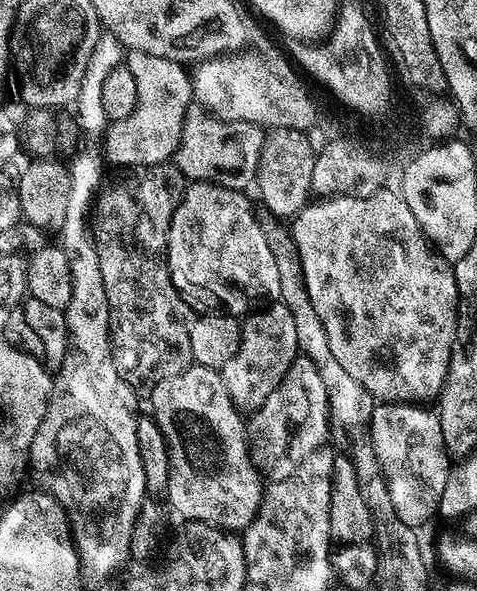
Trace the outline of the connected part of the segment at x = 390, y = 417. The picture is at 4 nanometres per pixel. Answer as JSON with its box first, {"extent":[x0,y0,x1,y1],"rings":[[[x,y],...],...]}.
{"extent":[369,404,451,528],"rings":[[[377,404],[373,407],[369,431],[375,456],[387,482],[387,492],[391,492],[391,504],[395,504],[395,512],[399,512],[399,520],[408,526],[421,528],[433,513],[438,513],[451,469],[451,455],[445,449],[443,436],[429,438],[429,446],[425,446],[425,442],[421,442],[421,446],[413,446],[413,454],[409,454],[409,442],[405,442],[401,422],[405,422],[405,410],[382,410]]]}

